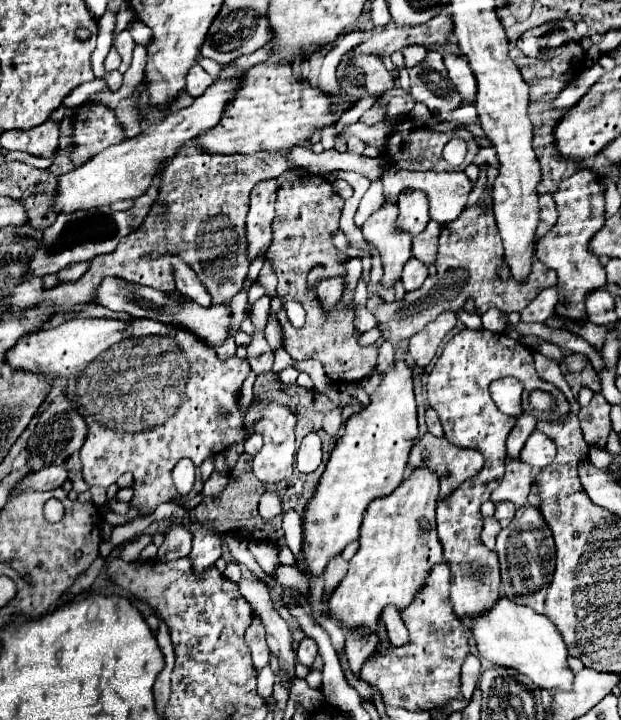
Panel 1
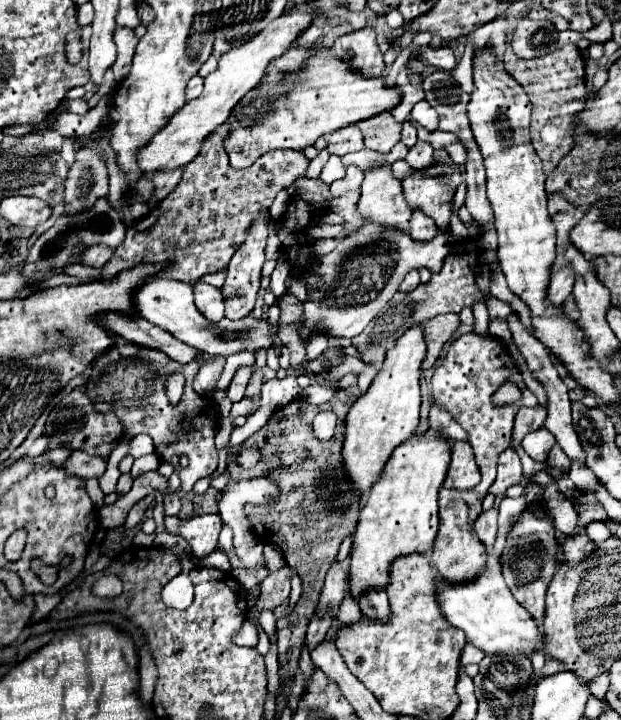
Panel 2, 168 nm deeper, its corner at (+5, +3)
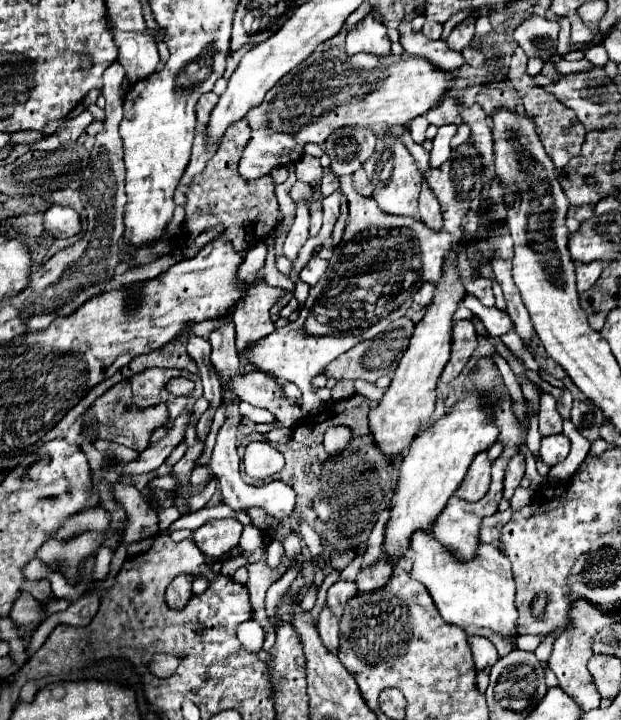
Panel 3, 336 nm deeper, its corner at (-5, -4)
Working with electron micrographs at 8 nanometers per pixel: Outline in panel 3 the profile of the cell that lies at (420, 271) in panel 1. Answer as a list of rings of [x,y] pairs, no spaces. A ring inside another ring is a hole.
[[[434,283],[422,285],[422,289],[418,289],[418,293],[414,295],[412,309],[414,309],[414,311],[422,311],[424,307],[428,307],[430,301],[432,301],[432,293],[434,293]]]

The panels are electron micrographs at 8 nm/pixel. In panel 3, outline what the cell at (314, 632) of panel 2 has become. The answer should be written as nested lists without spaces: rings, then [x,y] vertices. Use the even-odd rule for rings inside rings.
[[[336,581],[336,583],[328,589],[328,605],[330,605],[330,611],[334,611],[334,615],[340,617],[346,601],[348,601],[356,591],[358,591],[358,589],[356,589],[356,583],[354,583],[354,581]]]

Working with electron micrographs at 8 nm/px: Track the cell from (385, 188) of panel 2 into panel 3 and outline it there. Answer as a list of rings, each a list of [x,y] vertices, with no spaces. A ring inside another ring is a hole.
[[[386,133],[384,137],[378,139],[374,155],[364,163],[364,171],[368,173],[370,181],[376,185],[374,199],[382,211],[386,211],[390,215],[408,215],[408,217],[418,213],[418,195],[420,195],[422,173],[416,167],[414,157],[410,155],[410,151],[406,149],[406,145],[402,143],[402,139],[398,135]],[[378,169],[392,169],[392,173],[388,179],[380,179]]]

